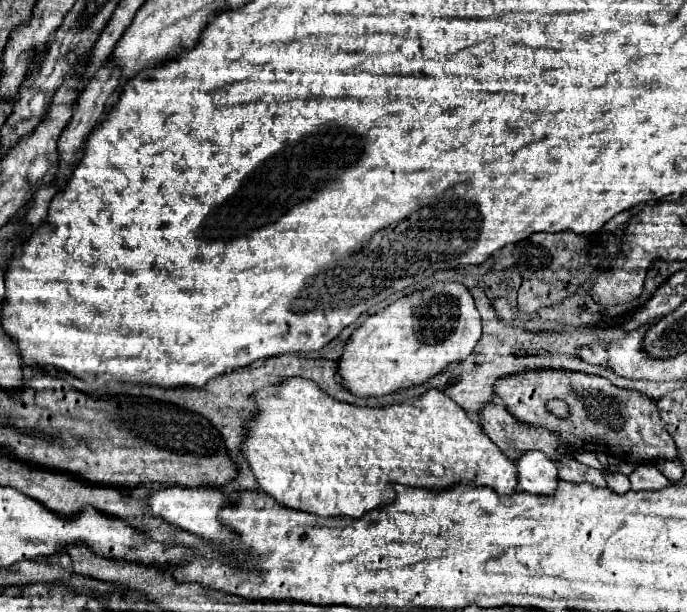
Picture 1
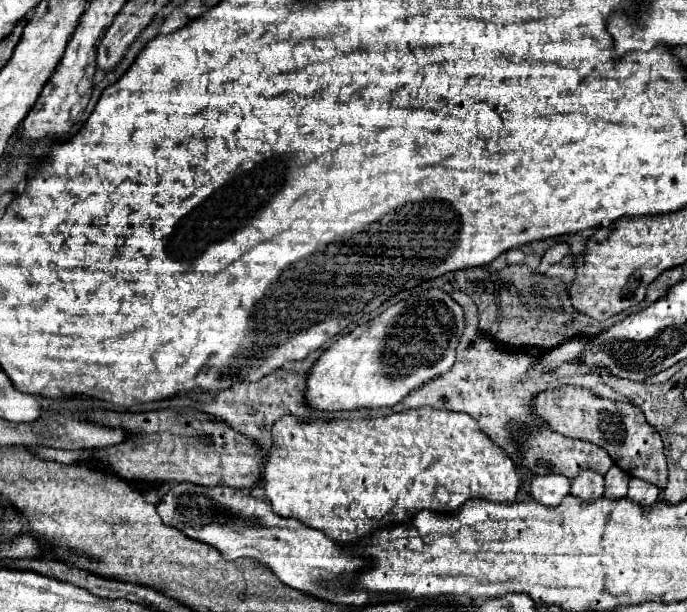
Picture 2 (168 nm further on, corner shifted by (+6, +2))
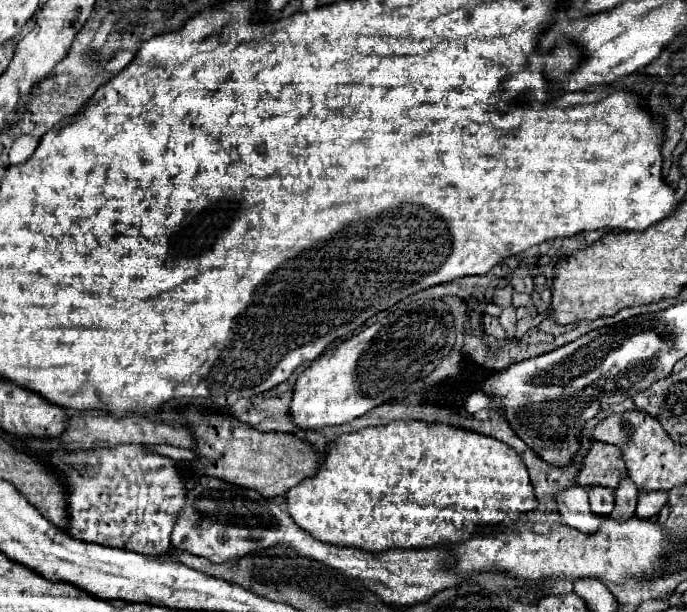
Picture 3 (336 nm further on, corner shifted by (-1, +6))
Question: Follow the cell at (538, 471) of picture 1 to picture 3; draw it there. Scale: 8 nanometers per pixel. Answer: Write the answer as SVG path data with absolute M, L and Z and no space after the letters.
M571 486L559 490L555 494L555 504L563 524L579 528L581 532L595 532L599 528L599 518L589 510L587 490L583 486Z

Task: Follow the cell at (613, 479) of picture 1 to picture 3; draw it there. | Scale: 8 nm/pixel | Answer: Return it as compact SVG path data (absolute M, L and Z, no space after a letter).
M625 476L619 486L615 488L615 508L613 508L613 514L615 516L621 516L621 518L627 518L627 516L633 516L635 514L635 504L637 504L637 486Z

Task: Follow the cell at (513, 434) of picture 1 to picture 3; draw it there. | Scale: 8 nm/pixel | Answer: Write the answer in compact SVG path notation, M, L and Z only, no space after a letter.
M593 440L585 456L585 462L577 474L577 484L579 486L601 484L607 488L617 488L619 480L625 474L627 474L627 468L619 448L613 444Z

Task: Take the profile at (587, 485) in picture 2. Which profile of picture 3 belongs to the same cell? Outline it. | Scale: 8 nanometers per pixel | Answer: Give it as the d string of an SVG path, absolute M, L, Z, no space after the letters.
M605 486L589 488L589 506L595 514L609 514L613 510L613 490Z

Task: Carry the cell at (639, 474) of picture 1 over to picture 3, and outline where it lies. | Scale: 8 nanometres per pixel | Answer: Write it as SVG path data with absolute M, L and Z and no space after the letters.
M639 492L639 502L637 502L637 516L651 518L659 514L659 510L667 504L667 492Z

